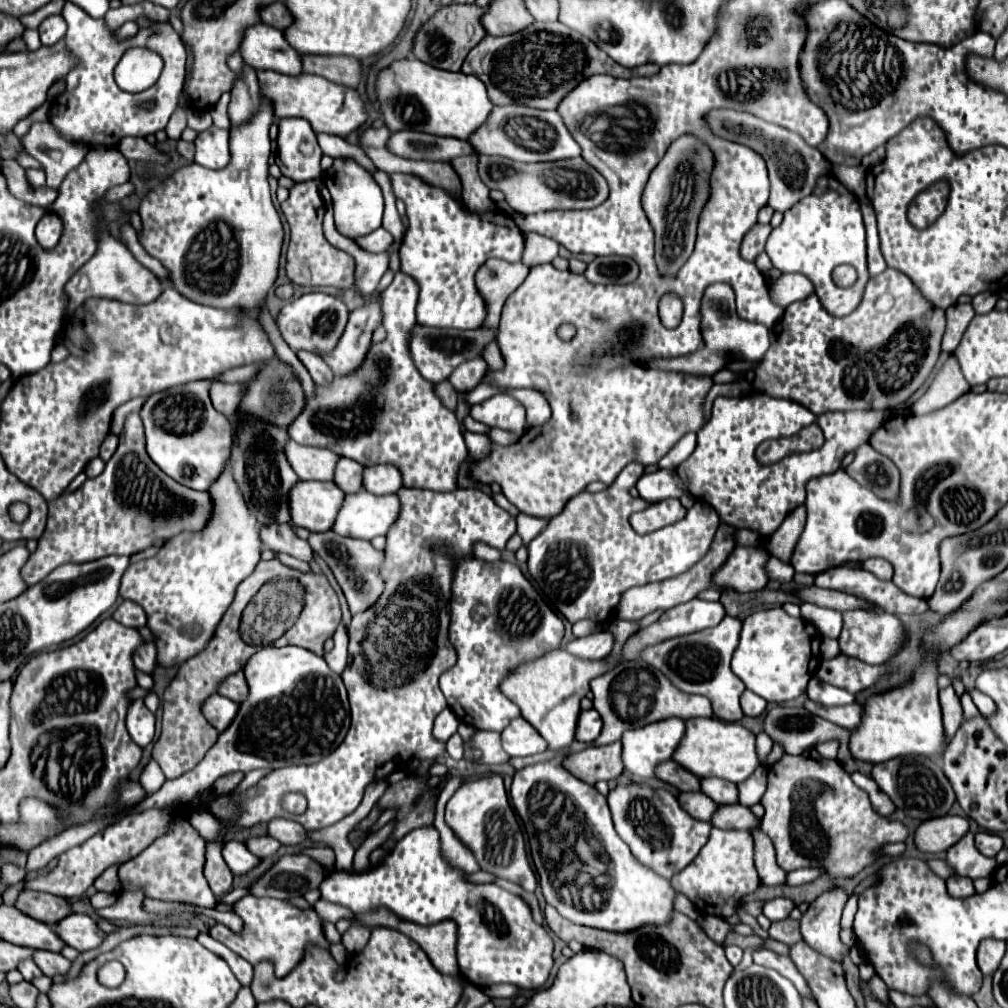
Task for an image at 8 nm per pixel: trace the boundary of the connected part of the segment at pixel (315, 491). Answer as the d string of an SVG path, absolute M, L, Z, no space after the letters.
M299 481L291 487L291 525L305 527L311 533L329 531L343 505L343 497L345 493L331 481Z

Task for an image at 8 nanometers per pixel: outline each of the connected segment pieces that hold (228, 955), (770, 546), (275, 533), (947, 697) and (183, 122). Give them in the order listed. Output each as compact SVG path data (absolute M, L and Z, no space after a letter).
M201 933L197 939L199 939L199 943L201 943L203 947L207 947L209 951L213 951L215 955L223 957L223 959L229 963L233 975L239 979L241 985L249 985L249 983L251 983L251 979L253 979L253 967L251 967L247 961L243 961L237 953L233 953L233 951L231 951L229 947L225 947L223 943L215 941L209 933Z
M797 507L791 515L787 515L787 519L781 523L781 527L773 533L773 537L769 537L767 541L767 551L773 557L779 557L781 561L789 563L791 553L797 545L797 537L805 527L805 507Z
M271 523L271 527L261 527L261 541L265 547L269 547L273 551L285 551L303 561L313 559L313 551L311 551L309 543L299 539L291 525L283 527L279 523Z
M951 685L939 691L939 699L941 699L941 709L943 709L943 729L947 731L947 739L951 739L955 731L959 729L959 725L963 723L963 709Z
M179 105L177 110L171 116L165 131L168 138L179 140L184 129L187 127L186 110L184 106Z

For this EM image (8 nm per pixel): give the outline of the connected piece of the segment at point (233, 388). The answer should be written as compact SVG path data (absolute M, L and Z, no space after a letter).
M215 383L211 387L211 401L213 401L213 407L225 415L227 419L231 419L233 415L233 409L235 405L241 401L241 395L245 391L245 385L227 385L227 383Z

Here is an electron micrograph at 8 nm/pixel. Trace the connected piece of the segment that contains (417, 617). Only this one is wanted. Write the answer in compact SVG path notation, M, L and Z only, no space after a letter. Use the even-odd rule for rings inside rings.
M403 487L397 491L397 497L401 501L401 511L399 519L391 525L391 531L387 531L385 561L381 565L385 591L375 605L363 613L357 613L349 625L349 665L341 675L349 691L351 705L351 727L345 741L333 751L333 755L315 765L291 765L271 771L255 787L241 793L241 817L237 821L221 821L225 827L251 827L255 823L267 823L275 817L293 819L309 831L329 827L359 807L363 791L371 781L387 779L395 769L405 769L411 759L433 761L445 751L445 745L433 739L433 721L447 707L437 681L441 673L451 669L457 661L457 653L447 637L453 559L459 555L471 555L475 541L483 541L503 551L505 543L515 533L515 519L479 489L437 493L429 489ZM439 541L445 545L443 549L433 547ZM285 793L305 795L307 811L303 815L287 813L281 807Z

